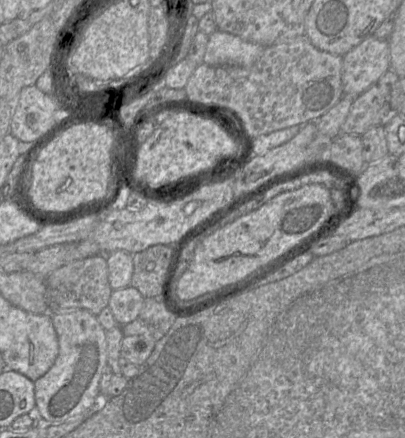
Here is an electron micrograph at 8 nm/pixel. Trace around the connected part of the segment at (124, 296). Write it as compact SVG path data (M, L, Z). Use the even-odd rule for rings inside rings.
M128 286L113 290L108 307L111 309L118 326L124 326L140 317L145 298L134 287Z

